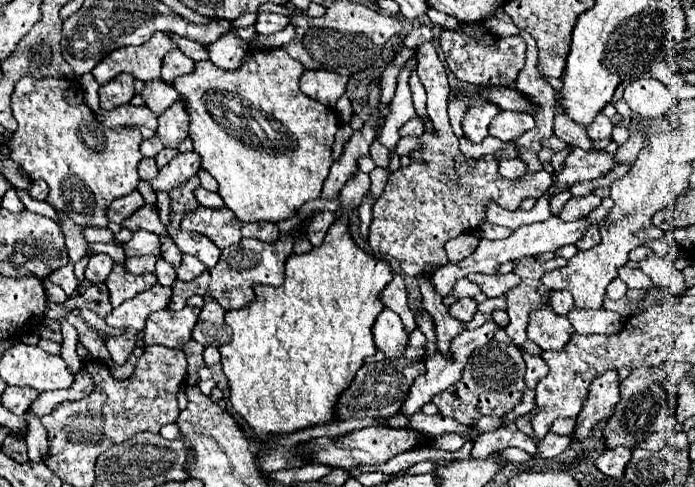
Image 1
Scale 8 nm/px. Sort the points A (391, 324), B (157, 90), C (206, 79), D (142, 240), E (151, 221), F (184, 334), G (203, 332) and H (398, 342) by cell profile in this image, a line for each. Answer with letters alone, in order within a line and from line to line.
A H
B
C
D
E
F
G

